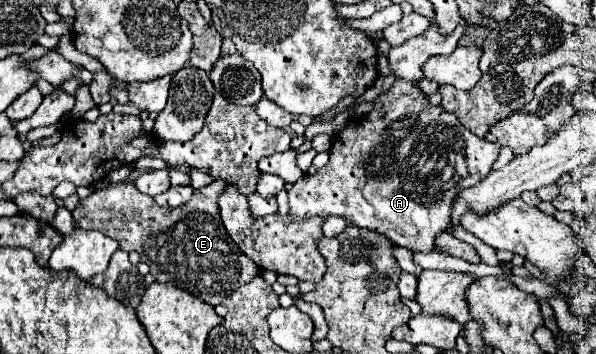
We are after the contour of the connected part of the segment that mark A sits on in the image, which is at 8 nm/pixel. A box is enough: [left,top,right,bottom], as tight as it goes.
[288,24,500,252]

